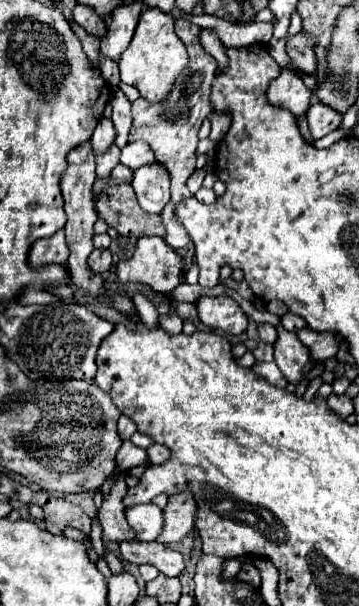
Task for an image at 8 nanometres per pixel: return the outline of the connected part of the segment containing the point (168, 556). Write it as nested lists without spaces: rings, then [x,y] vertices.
[[[122,542],[120,552],[124,560],[134,564],[152,564],[166,576],[178,576],[184,570],[182,554],[160,542]]]

